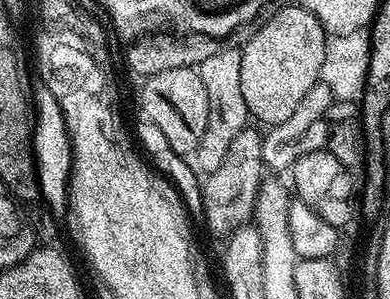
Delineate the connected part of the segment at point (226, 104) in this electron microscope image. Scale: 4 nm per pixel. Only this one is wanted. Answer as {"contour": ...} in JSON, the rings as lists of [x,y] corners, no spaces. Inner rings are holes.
{"contour":[[[222,45],[218,51],[211,53],[207,61],[200,65],[201,80],[207,89],[209,98],[209,116],[207,117],[207,129],[203,137],[198,140],[195,154],[197,167],[202,176],[215,173],[227,157],[227,148],[231,146],[231,140],[236,137],[244,127],[250,126],[251,116],[247,109],[247,101],[243,101],[243,89],[239,89],[239,65],[241,64],[241,52],[236,47]]]}

